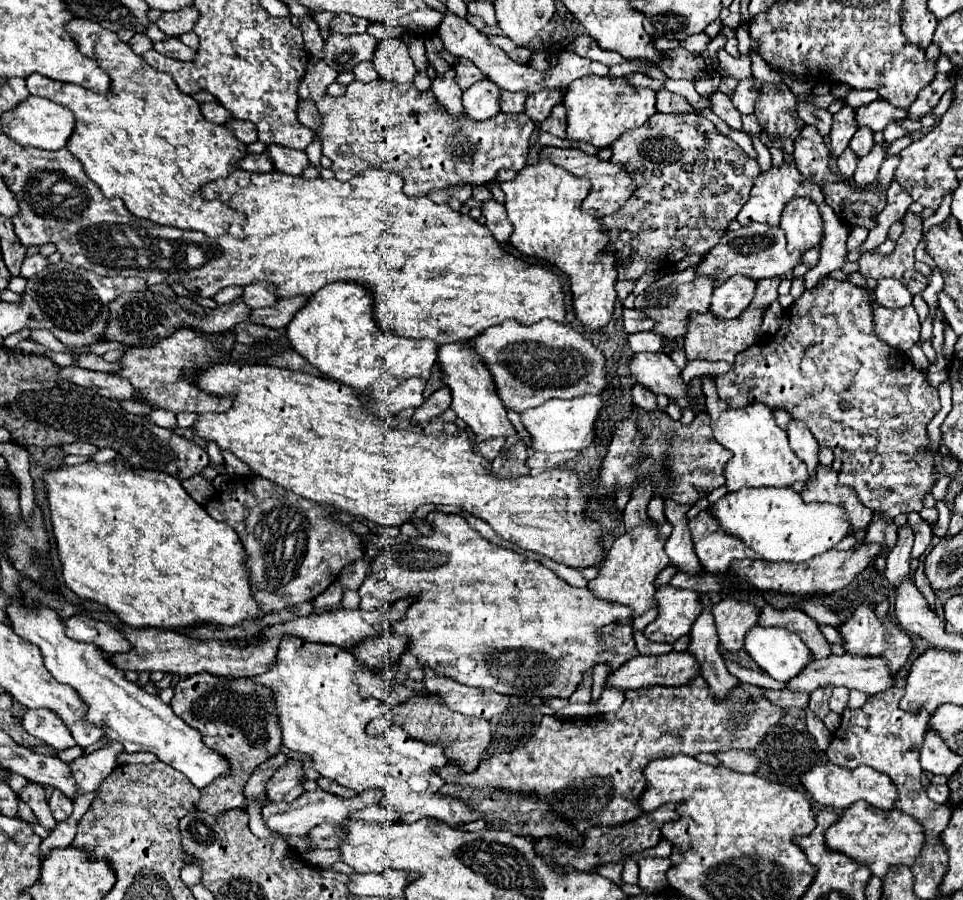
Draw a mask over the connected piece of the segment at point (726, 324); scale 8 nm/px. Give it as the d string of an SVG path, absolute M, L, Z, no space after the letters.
M764 278L758 280L756 284L756 296L752 300L752 304L734 320L714 320L714 316L710 316L710 312L706 314L690 314L688 318L688 330L684 334L684 350L686 350L686 358L692 360L708 360L708 362L716 362L716 360L724 360L724 362L734 362L736 354L746 350L746 346L754 344L760 338L760 320L762 320L762 308L766 308L766 304L774 302L778 296L778 284L780 278Z

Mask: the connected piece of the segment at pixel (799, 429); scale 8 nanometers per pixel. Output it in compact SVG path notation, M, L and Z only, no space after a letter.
M790 420L788 438L790 438L790 448L794 450L794 454L808 466L808 472L814 476L818 468L818 448L820 448L818 440L812 436L806 424L798 420Z

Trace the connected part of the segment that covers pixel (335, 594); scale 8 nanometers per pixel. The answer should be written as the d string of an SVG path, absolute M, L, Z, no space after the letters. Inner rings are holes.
M332 584L326 592L322 592L320 596L316 596L312 600L314 608L326 608L326 606L338 606L342 600L342 588L338 588L338 584Z

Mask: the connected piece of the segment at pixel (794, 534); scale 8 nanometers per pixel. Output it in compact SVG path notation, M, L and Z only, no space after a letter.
M742 488L710 504L708 512L726 534L736 536L770 562L806 562L834 548L848 536L850 528L842 506L828 502L806 504L792 488Z

